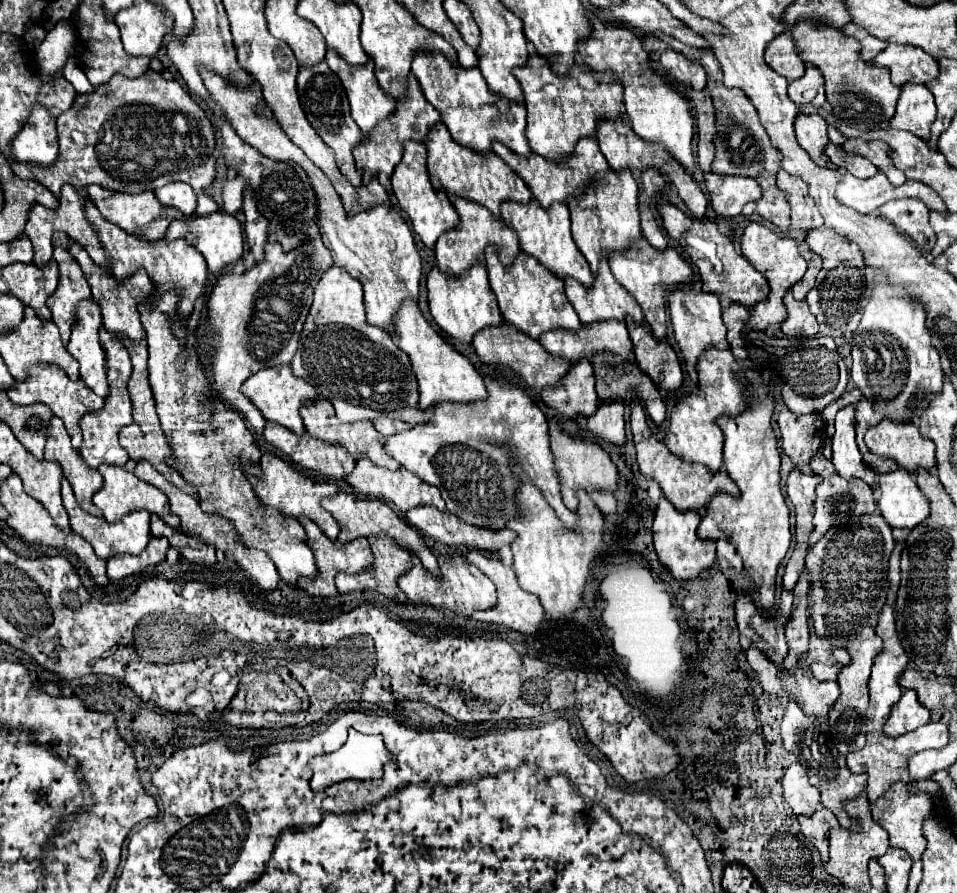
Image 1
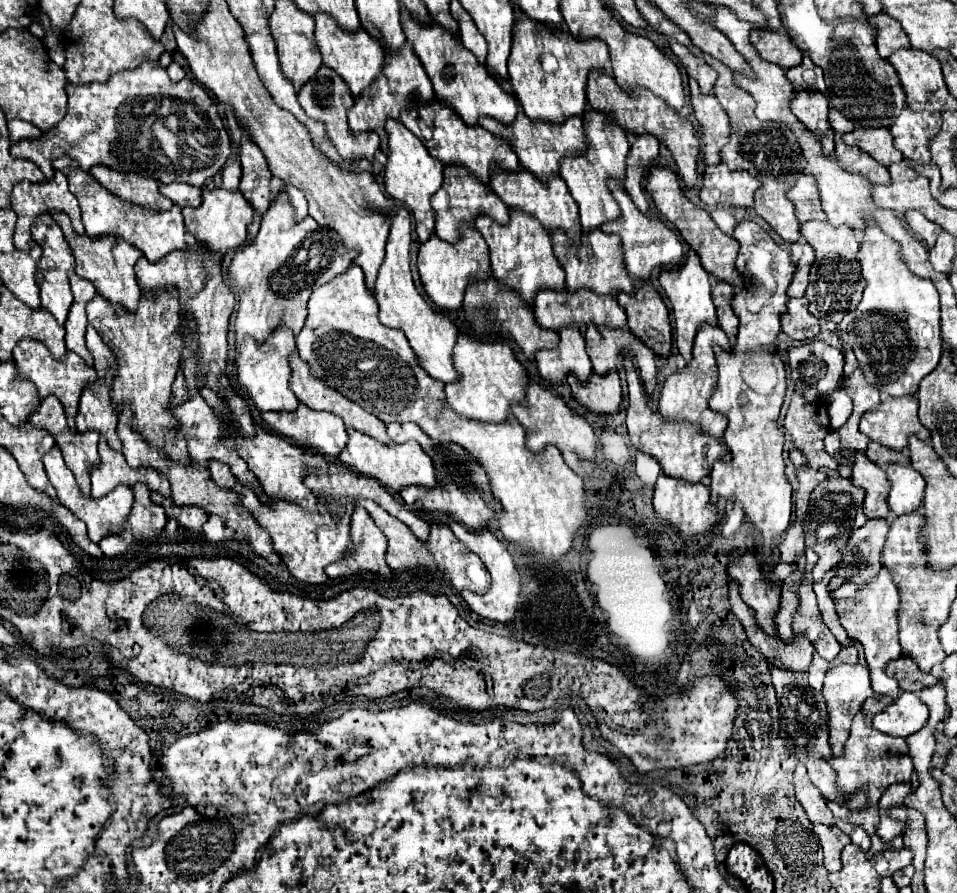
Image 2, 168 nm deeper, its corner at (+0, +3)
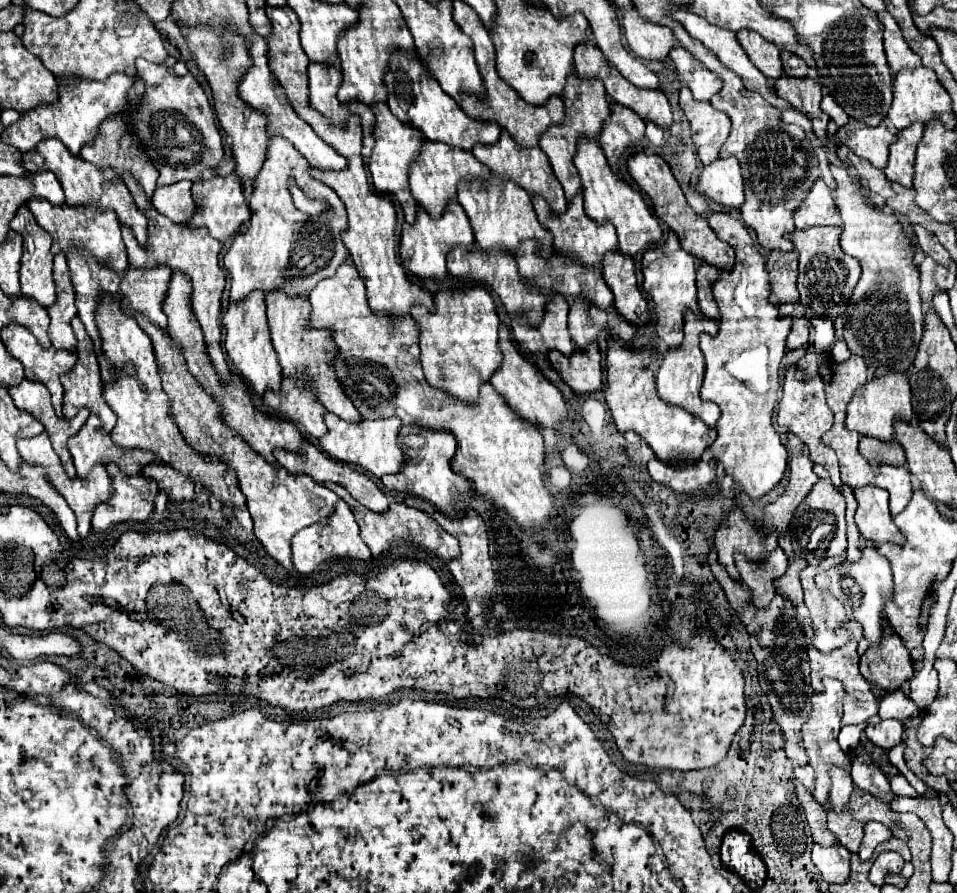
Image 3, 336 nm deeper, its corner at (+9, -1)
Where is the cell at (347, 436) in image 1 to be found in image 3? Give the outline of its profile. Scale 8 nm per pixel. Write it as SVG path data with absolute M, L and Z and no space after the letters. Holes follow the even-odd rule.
M275 290L265 294L265 304L267 304L267 318L269 318L273 346L279 354L283 374L293 374L293 372L305 374L311 380L313 388L317 390L317 398L327 408L327 412L333 412L347 422L359 422L361 414L345 396L333 370L333 358L337 356L337 348L331 330L317 330L311 328L309 324L309 314L311 314L309 296L287 296L285 292Z

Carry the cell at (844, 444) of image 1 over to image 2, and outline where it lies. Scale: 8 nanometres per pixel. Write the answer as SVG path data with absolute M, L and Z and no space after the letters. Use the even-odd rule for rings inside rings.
M848 452L848 462L852 468L852 484L866 490L864 514L868 518L886 518L890 512L886 504L890 488L886 472L874 462L870 462L862 452Z

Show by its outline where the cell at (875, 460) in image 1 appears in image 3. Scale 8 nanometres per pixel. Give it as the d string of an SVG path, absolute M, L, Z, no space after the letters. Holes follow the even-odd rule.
M863 436L859 440L859 452L871 460L873 466L881 466L881 464L891 464L891 466L903 466L905 464L905 452L901 448L899 442L891 440L891 442L879 442L875 438Z

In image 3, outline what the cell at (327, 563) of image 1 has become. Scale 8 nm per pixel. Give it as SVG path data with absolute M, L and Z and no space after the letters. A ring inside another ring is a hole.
M137 316L137 324L153 340L163 390L171 398L171 414L183 438L197 452L213 454L229 464L229 468L237 470L241 492L247 498L247 508L255 522L255 536L265 546L269 556L273 556L283 568L295 572L291 562L291 536L297 534L301 528L311 526L313 518L331 516L339 496L325 486L317 486L317 482L313 482L309 476L291 476L283 466L269 466L267 460L263 460L263 456L259 456L235 430L229 430L223 420L219 420L219 404L215 404L211 396L207 396L203 386L191 376L191 372L187 372L183 352L179 352L179 346L175 344L175 340L171 340L167 330L157 328L145 316Z

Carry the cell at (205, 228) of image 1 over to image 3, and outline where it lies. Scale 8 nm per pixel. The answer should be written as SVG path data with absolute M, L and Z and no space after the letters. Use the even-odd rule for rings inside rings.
M229 174L229 176L211 176L209 180L203 182L195 182L193 188L193 198L197 200L199 208L195 212L195 216L187 222L189 228L199 228L205 226L209 230L209 234L213 238L217 238L219 242L225 242L229 236L233 236L241 222L245 222L245 218L251 216L251 208L243 196L243 184L239 180L239 176Z

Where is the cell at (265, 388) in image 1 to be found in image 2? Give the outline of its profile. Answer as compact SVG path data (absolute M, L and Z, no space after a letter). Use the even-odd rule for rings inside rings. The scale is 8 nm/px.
M284 326L276 328L276 332L266 340L266 344L256 344L252 338L246 338L246 342L240 346L240 356L236 360L238 382L260 412L294 412L300 406L294 392L290 390L292 366L288 356L292 356L294 352L296 338Z

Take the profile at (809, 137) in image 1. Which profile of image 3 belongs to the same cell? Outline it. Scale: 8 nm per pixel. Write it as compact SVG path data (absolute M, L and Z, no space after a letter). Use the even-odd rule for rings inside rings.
M783 72L775 80L773 86L775 86L777 96L791 102L793 108L801 110L813 122L813 130L819 138L827 136L829 116L819 108L821 84L817 80L813 80L813 78L795 78L795 76L789 76L789 74Z

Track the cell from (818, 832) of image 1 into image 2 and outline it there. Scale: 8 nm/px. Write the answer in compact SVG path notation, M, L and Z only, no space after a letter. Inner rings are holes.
M812 824L812 832L820 838L822 850L824 850L824 866L828 868L828 872L838 872L842 868L840 864L840 850L850 844L850 838L840 832L840 828L832 826L824 826L824 824Z

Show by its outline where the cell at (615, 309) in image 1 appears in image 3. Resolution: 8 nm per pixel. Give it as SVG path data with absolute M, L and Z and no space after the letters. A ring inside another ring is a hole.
M583 194L575 196L569 200L567 204L567 212L557 214L551 212L549 204L541 198L541 196L533 196L533 206L537 212L539 222L553 234L553 244L561 254L567 256L575 256L579 258L585 266L593 266L593 268L601 268L603 256L609 250L617 250L617 236L615 236L615 226L613 224L595 224L595 220L591 220L585 210L583 210Z

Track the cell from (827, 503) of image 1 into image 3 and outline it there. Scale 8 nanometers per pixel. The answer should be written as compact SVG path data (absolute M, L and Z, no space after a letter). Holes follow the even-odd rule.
M819 478L807 498L799 504L795 518L789 524L793 550L799 558L817 566L827 556L841 556L847 548L847 524L845 524L845 498L835 490L829 478Z

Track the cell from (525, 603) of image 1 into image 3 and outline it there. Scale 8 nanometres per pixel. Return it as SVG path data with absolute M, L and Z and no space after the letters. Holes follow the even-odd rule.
M415 496L405 498L403 504L415 506L419 510L431 514L441 524L441 528L445 528L449 534L453 534L459 540L461 556L457 560L449 560L447 566L449 566L451 574L455 576L457 584L463 588L463 592L467 596L469 618L473 618L473 616L477 616L481 612L489 612L491 610L491 604L487 604L487 598L489 598L489 592L495 588L495 572L493 572L493 564L491 564L491 558L489 558L489 538L487 538L487 530L485 530L485 524L483 524L481 516L475 510L465 510L461 516L451 518L451 516L445 516L443 512L439 512L431 502L419 500Z

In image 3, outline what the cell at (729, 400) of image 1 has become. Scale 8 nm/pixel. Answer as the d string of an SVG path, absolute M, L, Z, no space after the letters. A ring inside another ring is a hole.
M683 312L685 318L685 340L681 342L679 348L669 348L665 352L665 358L661 360L659 372L657 372L657 392L659 396L675 406L681 406L685 410L689 410L693 416L699 416L707 426L715 426L721 412L717 404L707 404L701 400L699 396L699 388L703 384L703 374L705 374L705 358L703 352L699 350L699 334L707 332L707 334L715 334L717 332L717 320L711 320L707 316L703 316L701 312Z

